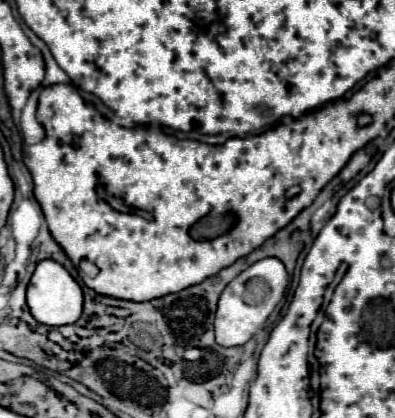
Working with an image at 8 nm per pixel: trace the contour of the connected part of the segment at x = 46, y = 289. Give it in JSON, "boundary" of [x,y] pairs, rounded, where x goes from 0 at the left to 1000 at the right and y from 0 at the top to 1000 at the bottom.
{"boundary":[[[106,622],[96,627],[81,670],[71,679],[66,718],[81,756],[96,770],[122,780],[157,780],[157,775],[187,775],[203,761],[213,708],[203,679],[177,660],[177,651],[157,632],[147,632],[142,622]]]}

